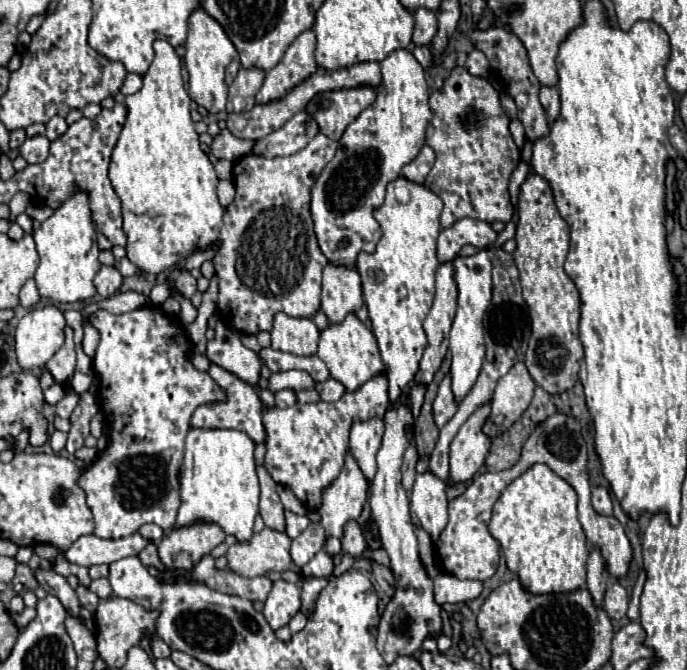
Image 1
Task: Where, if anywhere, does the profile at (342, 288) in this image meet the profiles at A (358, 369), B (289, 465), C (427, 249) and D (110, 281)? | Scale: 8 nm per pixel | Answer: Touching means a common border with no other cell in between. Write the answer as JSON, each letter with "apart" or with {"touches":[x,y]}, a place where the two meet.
{"A":{"touches":[343,319]},"B":"apart","C":{"touches":[360,285]},"D":"apart"}

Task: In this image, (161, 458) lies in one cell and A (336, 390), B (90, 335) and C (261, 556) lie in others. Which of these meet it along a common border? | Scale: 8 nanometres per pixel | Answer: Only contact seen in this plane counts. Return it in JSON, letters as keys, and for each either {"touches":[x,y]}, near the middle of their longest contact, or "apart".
{"A":"apart","B":{"touches":[98,338]},"C":"apart"}

